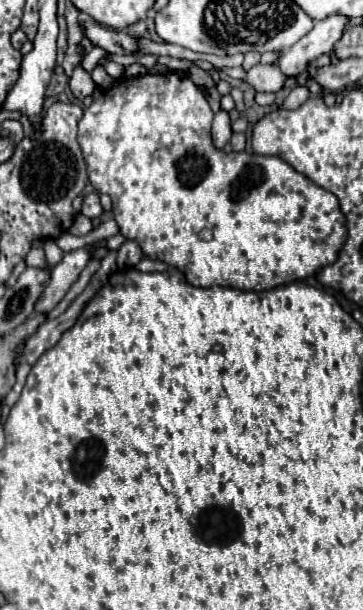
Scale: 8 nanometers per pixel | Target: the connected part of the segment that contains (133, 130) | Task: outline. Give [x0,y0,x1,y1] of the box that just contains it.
[79,72,347,290]

